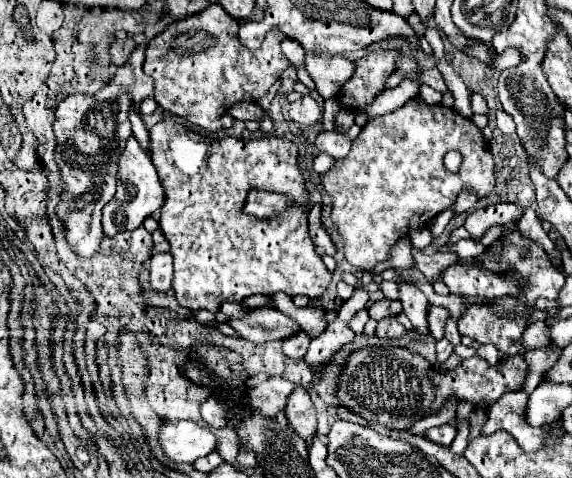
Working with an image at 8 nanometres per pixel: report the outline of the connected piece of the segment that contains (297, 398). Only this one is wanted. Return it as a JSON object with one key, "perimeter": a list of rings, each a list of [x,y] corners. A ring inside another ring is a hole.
{"perimeter":[[[298,385],[288,399],[286,419],[292,425],[292,429],[296,429],[296,435],[304,439],[306,447],[310,447],[312,439],[316,437],[316,409],[302,385]]]}

